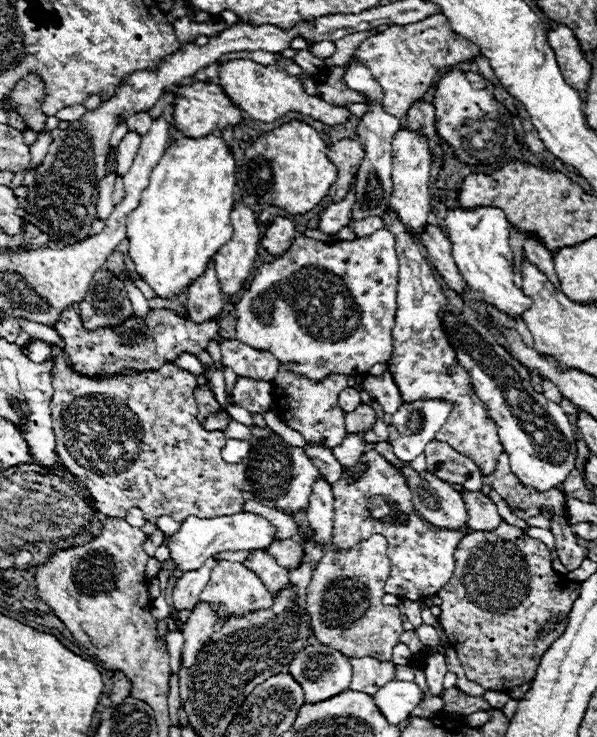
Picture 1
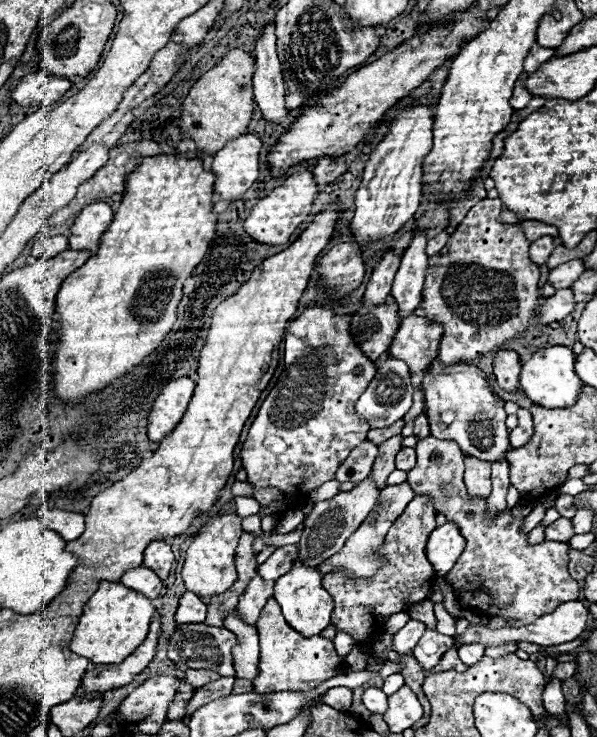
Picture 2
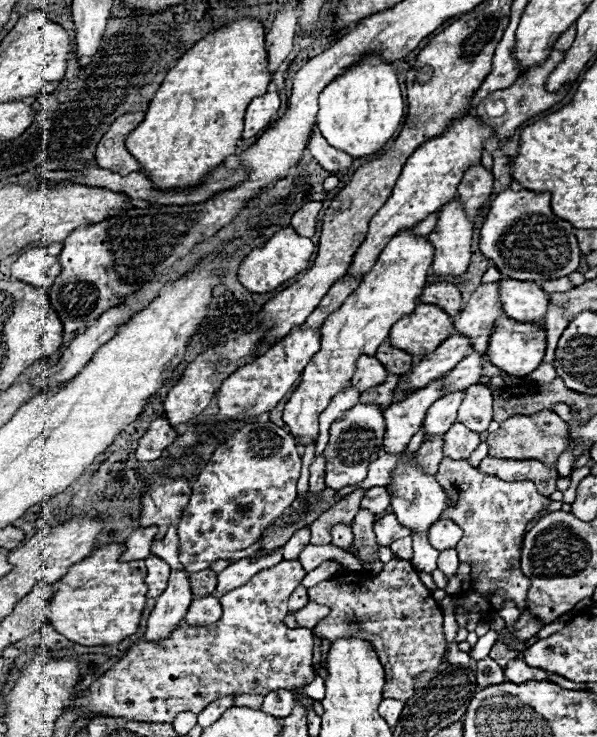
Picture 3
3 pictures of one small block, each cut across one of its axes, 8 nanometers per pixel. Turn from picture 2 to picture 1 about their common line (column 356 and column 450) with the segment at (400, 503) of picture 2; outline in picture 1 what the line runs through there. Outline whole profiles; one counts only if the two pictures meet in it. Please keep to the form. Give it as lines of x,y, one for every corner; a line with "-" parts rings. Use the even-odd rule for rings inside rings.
376,450
364,454
368,470
364,476
348,484
346,474
332,486
334,492
334,524
332,524
332,544
338,548
348,548
366,540
372,534
382,534
388,540
388,558
390,558
390,576
384,590
408,600
422,600
436,594
454,574
454,550
458,542
468,534
468,528
448,530
436,528
420,518
412,506
412,492
404,490
404,476
380,456

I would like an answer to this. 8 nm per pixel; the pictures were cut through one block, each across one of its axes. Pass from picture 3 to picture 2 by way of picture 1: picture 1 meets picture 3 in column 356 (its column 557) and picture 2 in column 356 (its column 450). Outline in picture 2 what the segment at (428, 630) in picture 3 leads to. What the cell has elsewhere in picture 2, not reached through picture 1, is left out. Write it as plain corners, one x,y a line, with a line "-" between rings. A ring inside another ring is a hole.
414,496
402,516
398,516
398,520
392,524
384,544
380,546
380,556
386,558
386,562
380,566
376,576
370,576
368,580
352,580
350,576
344,576
344,568
322,576
324,588
334,598
332,624
336,626
336,632
350,634
360,646
372,644
384,634
384,622
388,616
408,612
414,604
428,598
430,586
436,578
436,570
426,560
424,552
428,536
436,528
436,512
432,510
434,508
428,496

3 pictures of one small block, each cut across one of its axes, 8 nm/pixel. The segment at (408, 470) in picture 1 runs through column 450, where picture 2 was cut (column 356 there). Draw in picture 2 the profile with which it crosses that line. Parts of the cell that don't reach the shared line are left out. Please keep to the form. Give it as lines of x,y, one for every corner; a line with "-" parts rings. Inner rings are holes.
362,480
350,492
340,492
330,500
316,502
314,508
310,510
310,514
304,518
304,532
298,542
300,560
304,560
304,564
310,564
310,568
318,570
320,564
328,556
334,556
342,548
344,540
348,540
348,536
352,532
356,532
356,528
364,522
364,518
376,504
376,498
378,498
378,488
370,480

